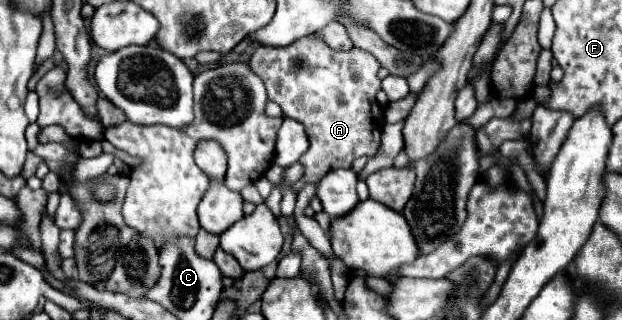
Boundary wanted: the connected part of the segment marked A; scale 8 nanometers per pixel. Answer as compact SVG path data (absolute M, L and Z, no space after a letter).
M310 33L308 37L302 37L300 41L294 41L288 47L258 47L250 57L248 65L264 81L268 99L278 103L286 117L300 121L306 129L310 147L300 157L300 163L304 165L304 175L298 183L292 185L294 193L298 193L308 183L316 183L328 171L348 169L354 159L372 157L378 151L382 133L380 129L384 125L382 121L384 111L376 101L376 93L380 91L380 79L378 79L380 63L372 53L362 51L358 47L350 51L334 51L328 49L328 45L324 45L320 33Z

